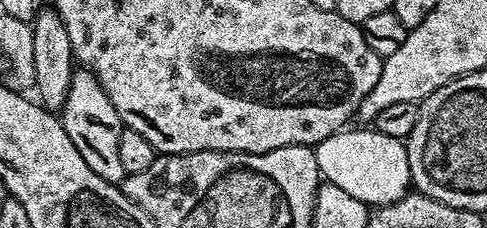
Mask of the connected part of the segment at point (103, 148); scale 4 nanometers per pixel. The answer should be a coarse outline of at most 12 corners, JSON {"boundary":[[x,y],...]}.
{"boundary":[[76,69],[65,133],[101,180],[122,183],[124,130],[90,70]]}

